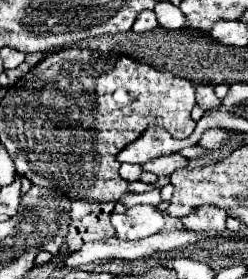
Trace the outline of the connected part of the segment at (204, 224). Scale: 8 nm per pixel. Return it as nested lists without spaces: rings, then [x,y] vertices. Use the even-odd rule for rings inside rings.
[[[202,205],[192,215],[182,217],[182,223],[190,231],[218,235],[218,231],[226,229],[226,219],[228,219],[228,215],[220,209],[216,209],[214,205]]]

